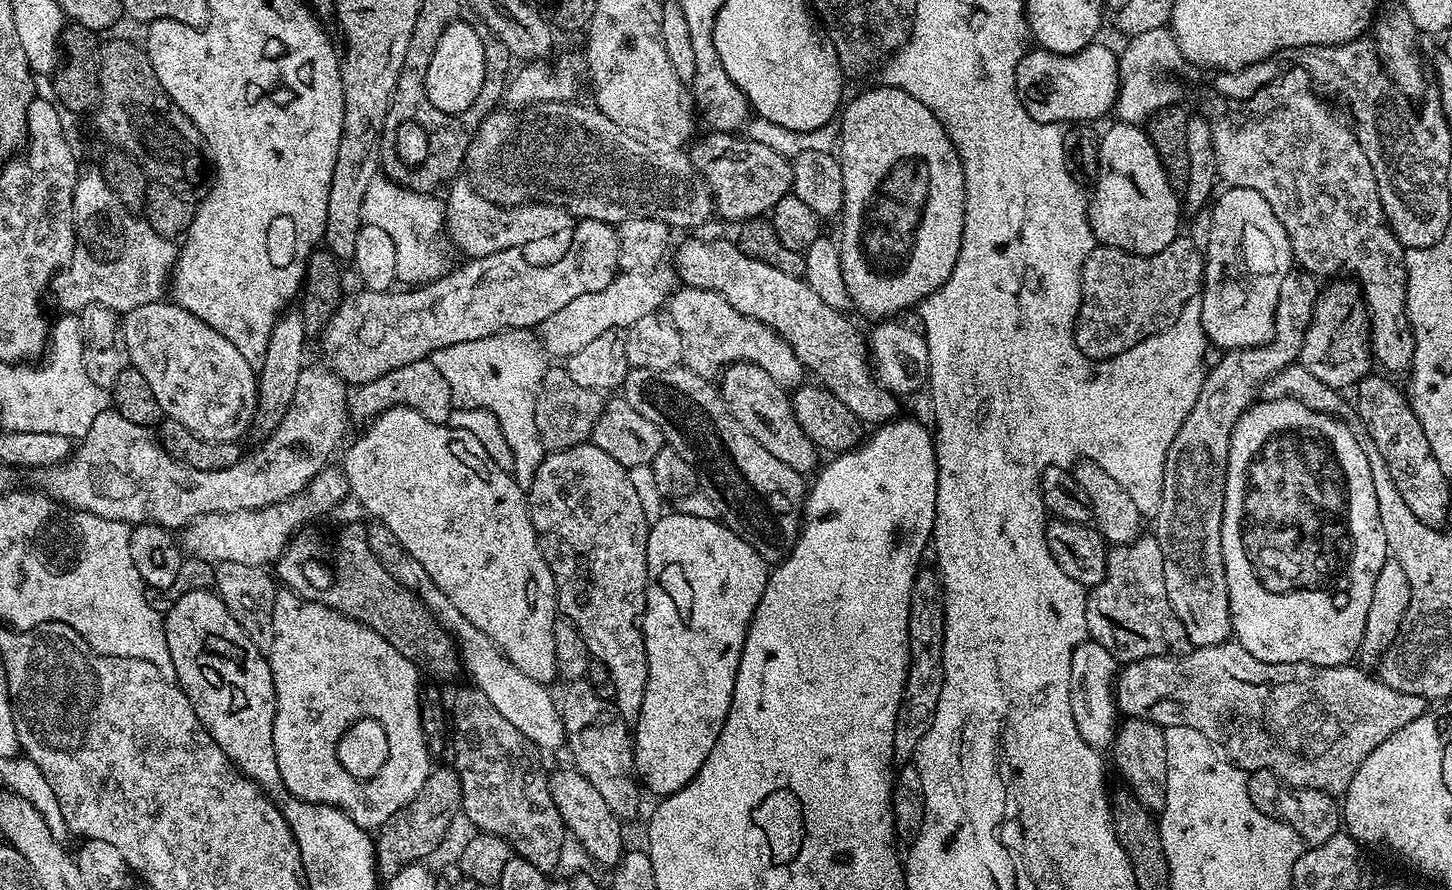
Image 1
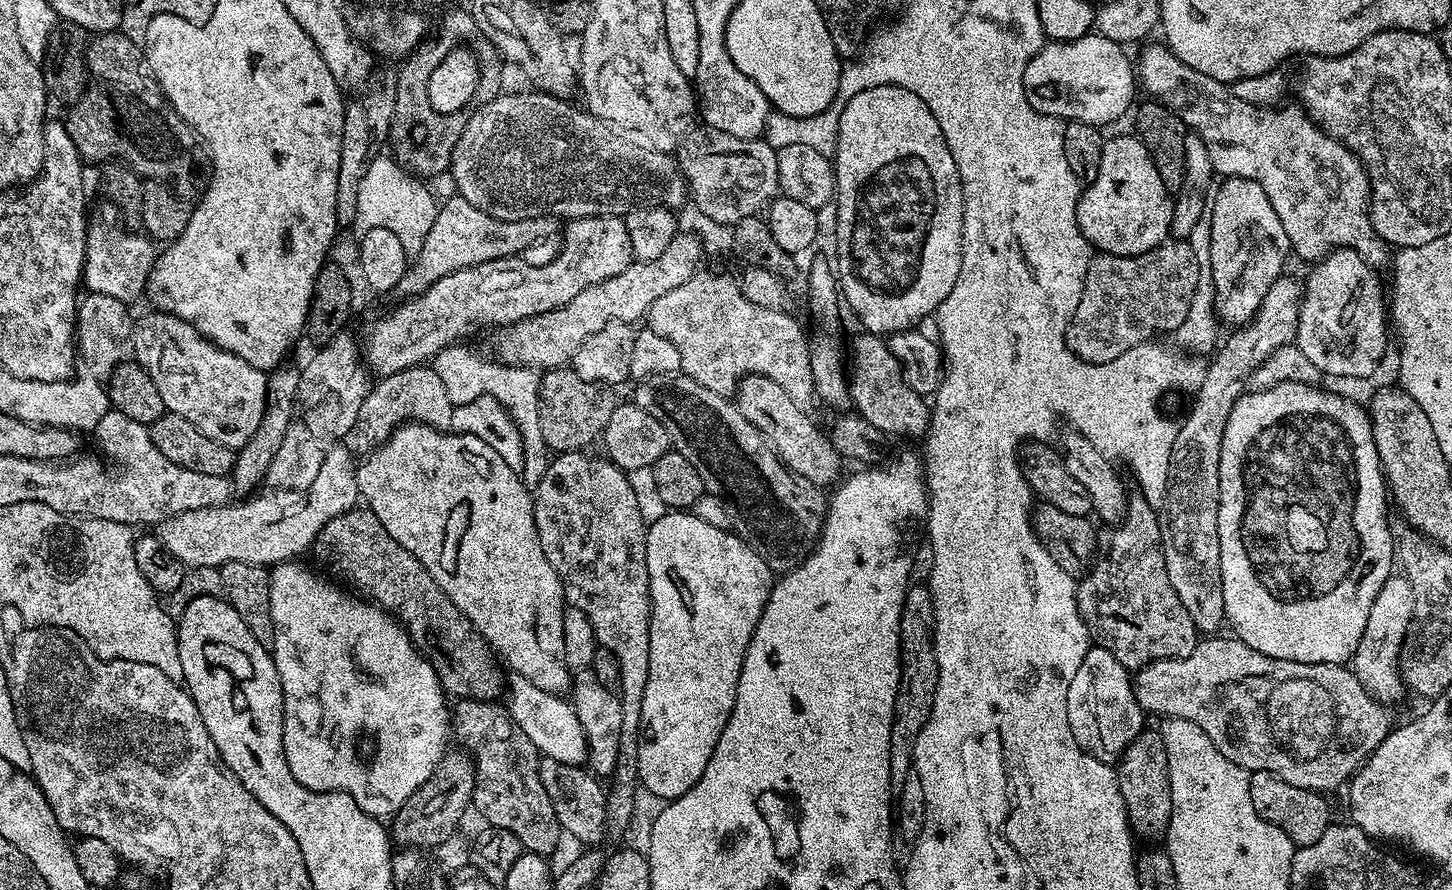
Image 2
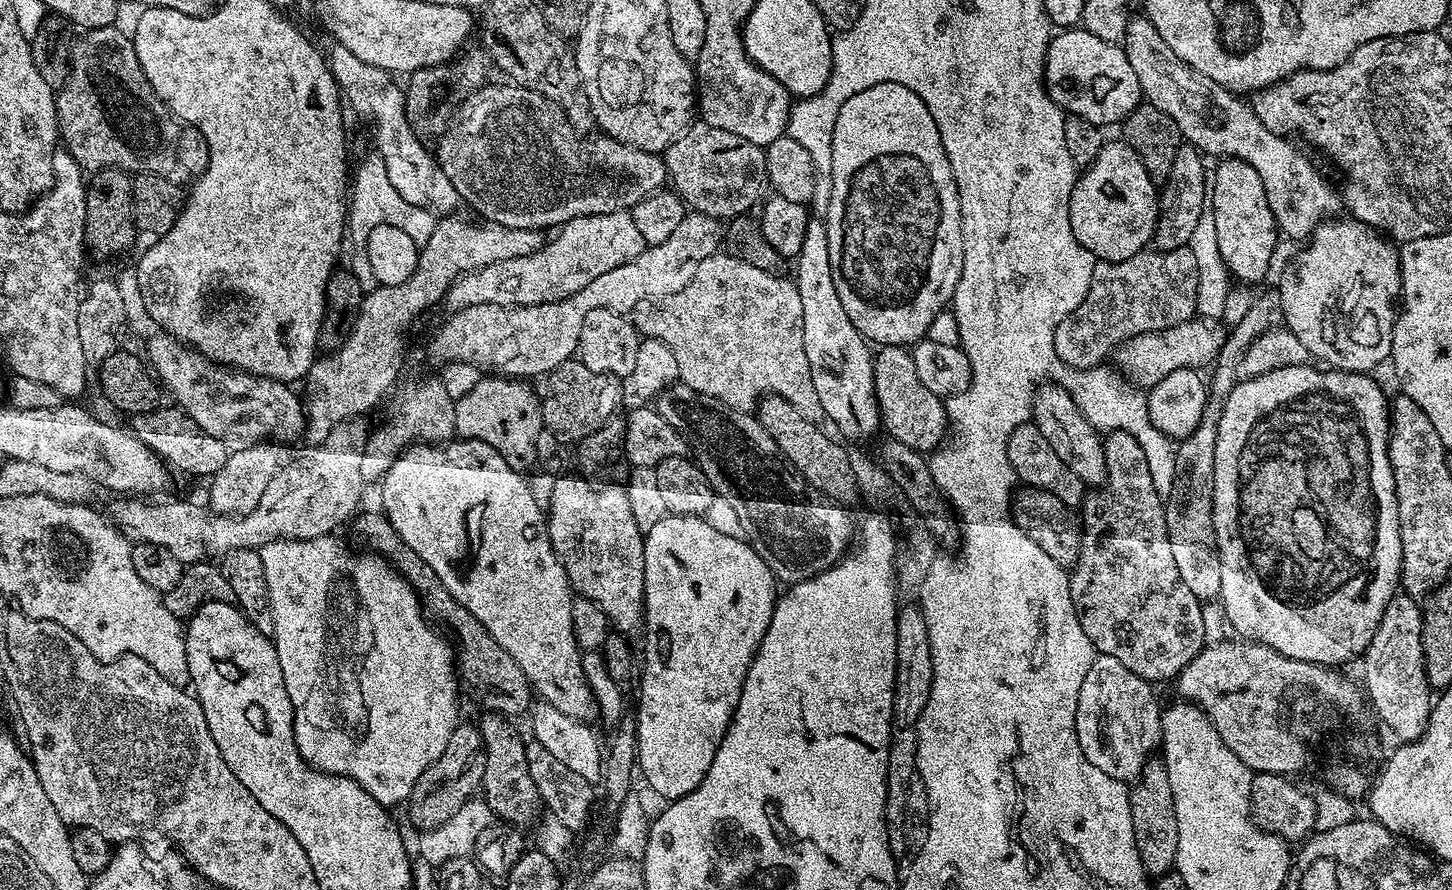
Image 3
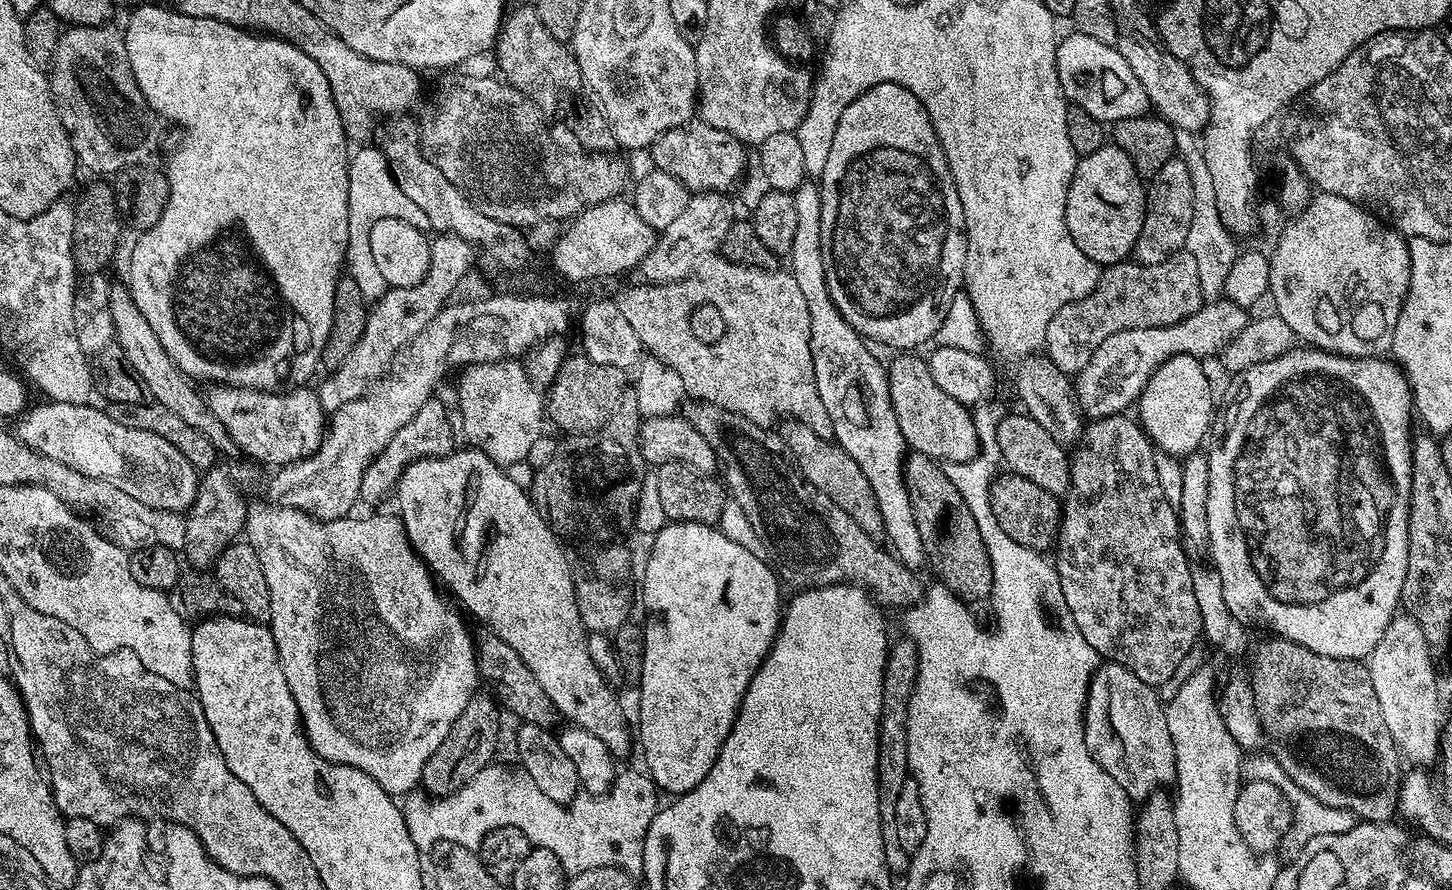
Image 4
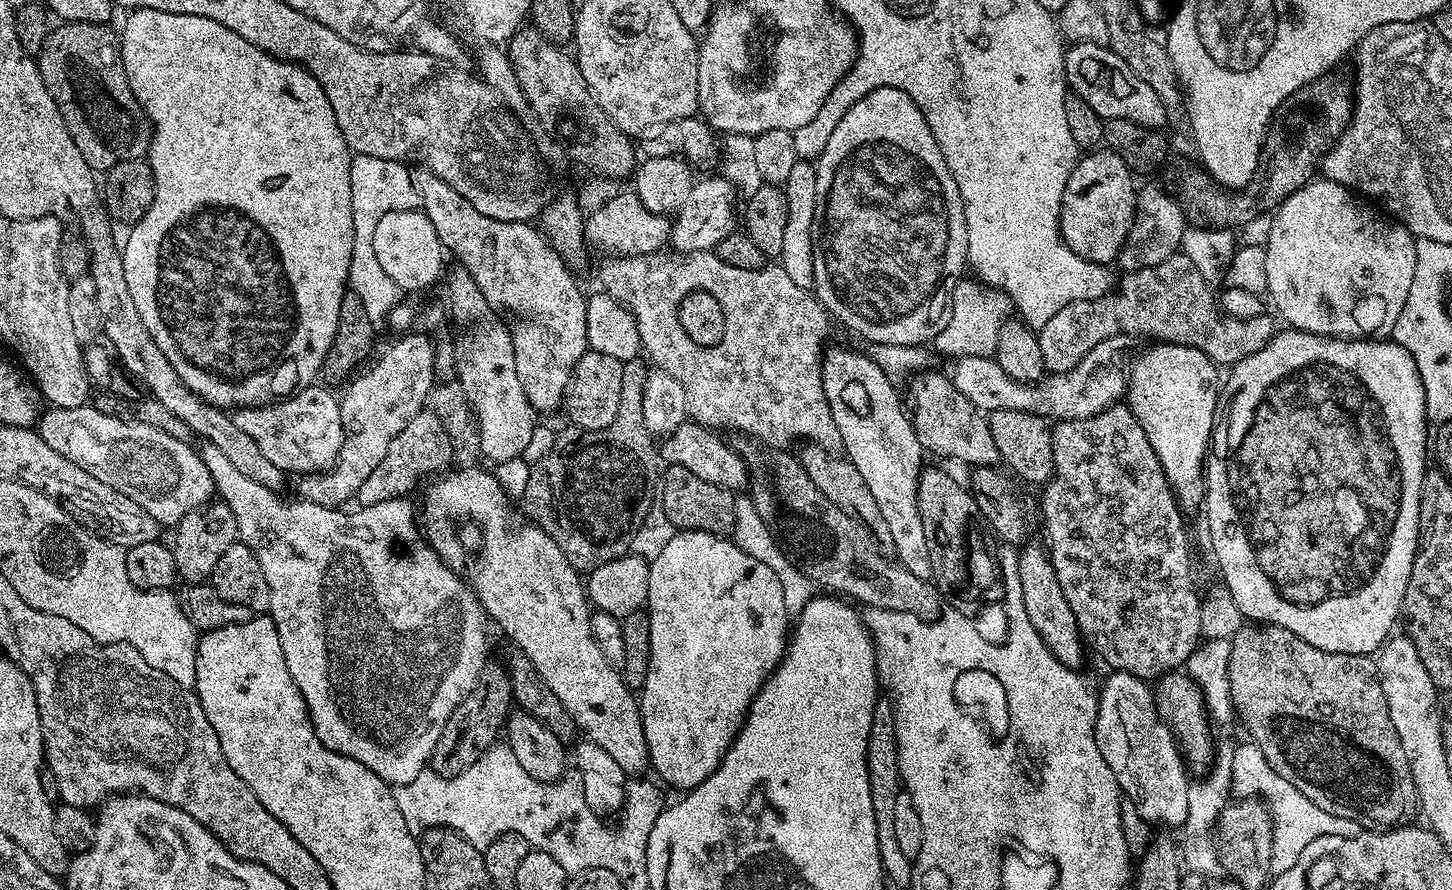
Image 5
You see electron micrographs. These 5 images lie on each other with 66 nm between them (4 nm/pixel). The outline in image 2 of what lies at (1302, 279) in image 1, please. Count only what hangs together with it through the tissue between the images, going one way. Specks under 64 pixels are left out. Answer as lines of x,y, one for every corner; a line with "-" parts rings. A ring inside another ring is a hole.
1282,274
1266,290
1266,298
1262,298
1262,306
1258,306
1256,316
1249,324
1239,327
1228,341
1215,349
1216,357
1207,361
1204,377
1200,387
1191,397
1192,409
1188,417
1177,427
1174,438
1174,450
1170,454
1170,470
1168,471
1168,493
1162,509
1162,527
1160,543
1164,545
1164,561
1166,574
1170,574
1170,586
1174,586
1174,594
1186,606
1190,618
1194,618
1197,633
1216,634
1220,623
1225,623
1224,603
1222,602
1222,570
1220,569
1220,543
1218,542
1218,502
1220,501
1220,479
1218,466
1222,458
1222,434
1226,426
1226,418
1230,410
1245,395
1248,377
1252,371
1274,350
1293,343
1296,339
1298,322
1300,321
1300,299
1304,296
1301,281
1289,274

